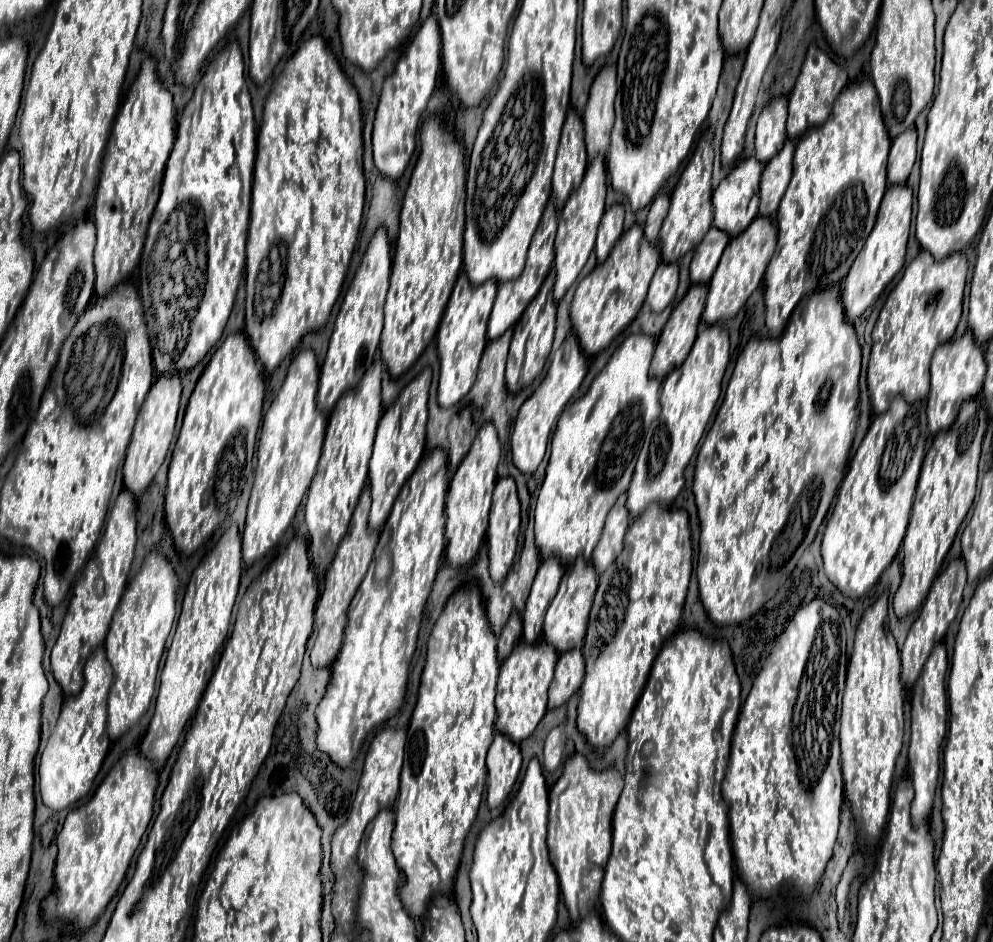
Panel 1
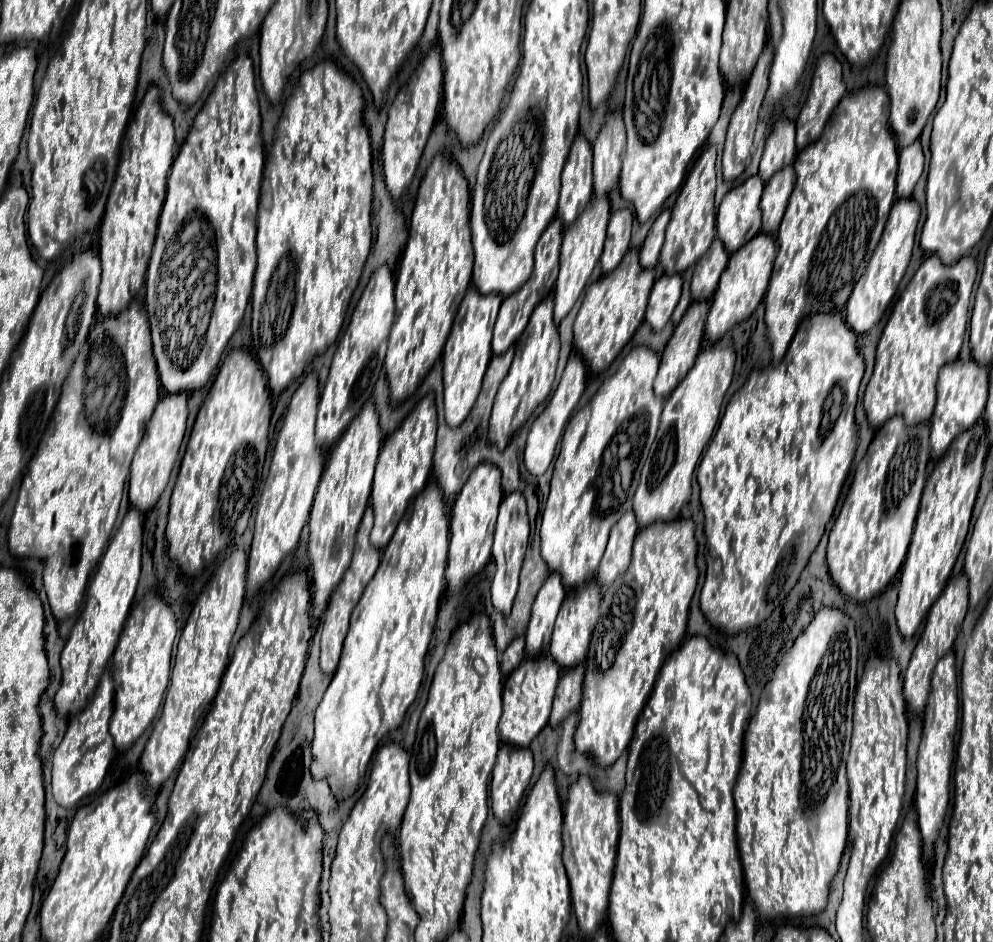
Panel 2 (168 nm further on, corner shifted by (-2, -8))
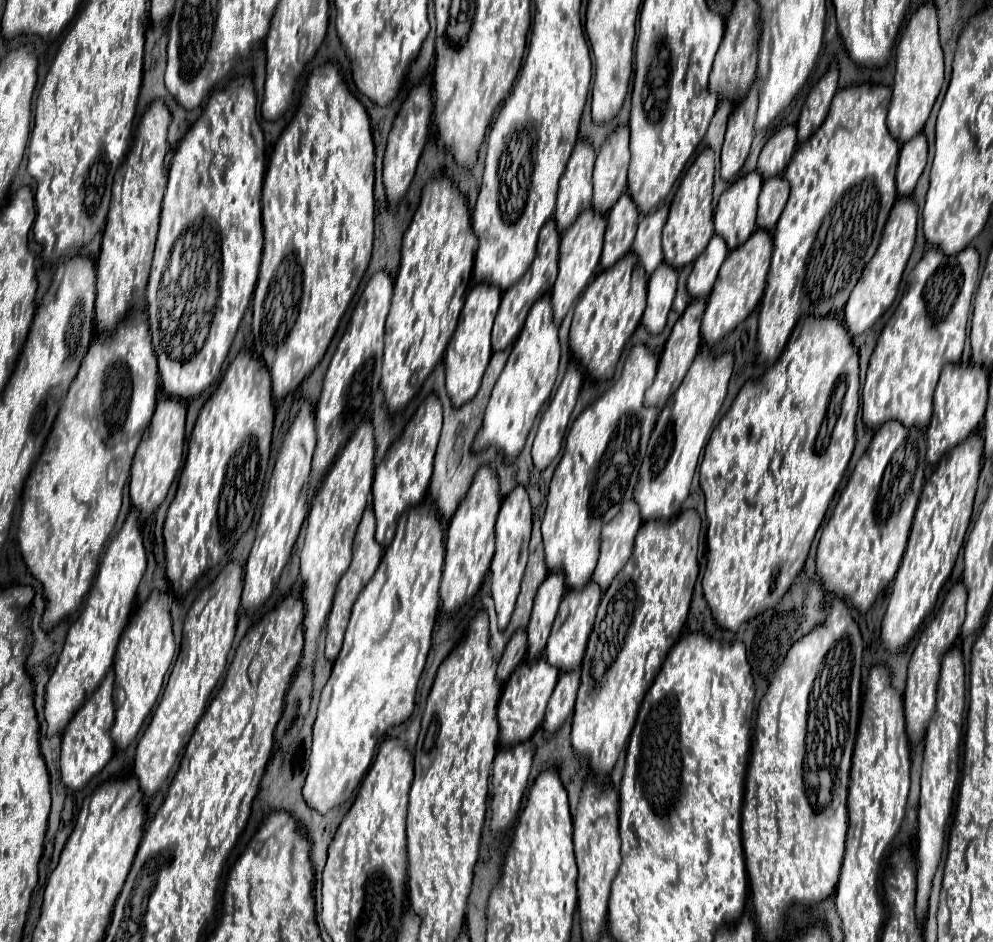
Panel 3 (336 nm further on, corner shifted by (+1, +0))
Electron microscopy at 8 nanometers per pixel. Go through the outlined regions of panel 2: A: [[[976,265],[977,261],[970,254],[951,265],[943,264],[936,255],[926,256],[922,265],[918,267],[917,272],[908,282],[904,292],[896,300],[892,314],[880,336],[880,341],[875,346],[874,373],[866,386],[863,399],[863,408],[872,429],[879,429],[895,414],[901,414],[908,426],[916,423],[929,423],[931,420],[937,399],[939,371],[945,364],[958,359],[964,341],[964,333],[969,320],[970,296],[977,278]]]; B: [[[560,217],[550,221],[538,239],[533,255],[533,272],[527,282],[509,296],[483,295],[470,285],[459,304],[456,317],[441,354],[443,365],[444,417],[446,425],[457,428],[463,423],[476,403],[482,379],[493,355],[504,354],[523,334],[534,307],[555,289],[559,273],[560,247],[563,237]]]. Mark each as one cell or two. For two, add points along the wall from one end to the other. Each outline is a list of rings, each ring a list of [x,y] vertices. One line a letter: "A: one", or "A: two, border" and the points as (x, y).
A: one
B: two, border (503, 297), (492, 328), (490, 347), (493, 354)

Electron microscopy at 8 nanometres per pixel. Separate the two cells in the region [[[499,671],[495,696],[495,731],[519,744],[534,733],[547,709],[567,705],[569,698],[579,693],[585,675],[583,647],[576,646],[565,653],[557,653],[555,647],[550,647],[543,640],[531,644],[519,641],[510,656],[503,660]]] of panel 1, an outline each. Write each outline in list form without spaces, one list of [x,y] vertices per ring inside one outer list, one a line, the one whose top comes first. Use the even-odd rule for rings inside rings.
[[[539,640],[525,644],[519,641],[511,650],[510,656],[503,660],[497,679],[495,706],[497,717],[495,731],[505,734],[512,742],[519,744],[529,738],[536,730],[547,711],[548,689],[554,677],[559,653],[549,643]]]
[[[576,646],[573,650],[568,650],[565,653],[559,653],[554,677],[548,689],[547,709],[567,705],[569,698],[579,693],[584,675],[585,659],[582,646]]]

